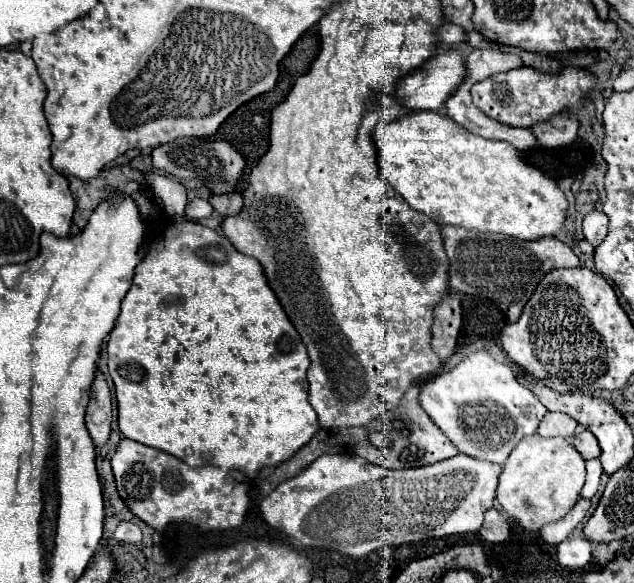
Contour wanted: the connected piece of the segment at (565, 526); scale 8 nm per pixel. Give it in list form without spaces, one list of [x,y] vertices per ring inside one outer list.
[[[578,499],[576,505],[562,519],[558,519],[556,523],[550,523],[550,525],[540,529],[544,541],[550,543],[550,545],[560,545],[570,535],[570,531],[584,519],[588,507],[590,507],[588,499]]]

